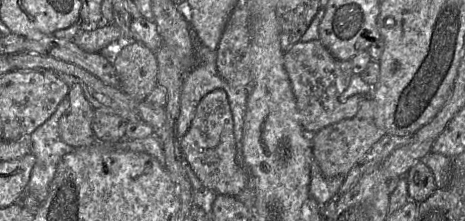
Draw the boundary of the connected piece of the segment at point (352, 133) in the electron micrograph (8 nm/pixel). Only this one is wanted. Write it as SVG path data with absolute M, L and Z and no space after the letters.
M365 97L354 117L331 124L315 133L305 131L312 142L313 159L324 177L346 176L351 168L386 134L375 124L375 109L374 100L371 97Z

